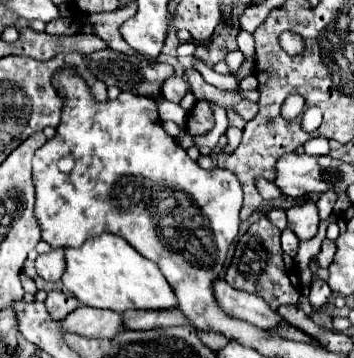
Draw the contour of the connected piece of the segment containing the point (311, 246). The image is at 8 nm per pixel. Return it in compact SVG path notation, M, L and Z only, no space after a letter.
M331 214L327 220L321 222L319 232L317 232L315 238L305 240L305 242L299 244L299 252L297 252L297 256L295 256L295 262L297 262L299 268L301 268L301 266L307 266L309 260L321 250L321 242L323 242L323 238L325 238L325 230L327 230L327 226L329 226L331 222L335 222L335 214Z

